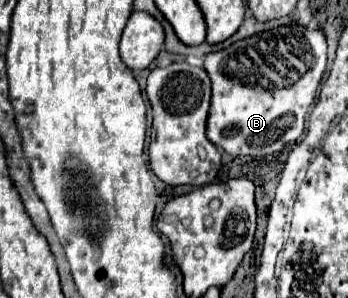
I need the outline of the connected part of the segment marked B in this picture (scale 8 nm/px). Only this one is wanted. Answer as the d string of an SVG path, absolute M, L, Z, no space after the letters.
M282 25L282 27L276 27L276 29L264 31L264 33L252 35L248 39L236 41L236 43L232 43L230 47L226 47L222 51L208 53L204 57L204 69L206 69L206 73L208 73L210 81L212 81L212 101L210 101L210 113L208 113L208 123L206 123L206 137L208 137L208 141L212 141L216 147L220 147L222 151L226 151L232 157L252 157L252 159L260 159L260 157L274 155L274 153L282 151L284 145L294 143L304 133L304 117L306 117L306 111L312 105L312 101L316 97L316 89L318 89L318 85L322 81L322 75L326 71L326 37L324 37L324 33L320 29L312 31L312 29L306 29L302 25Z

